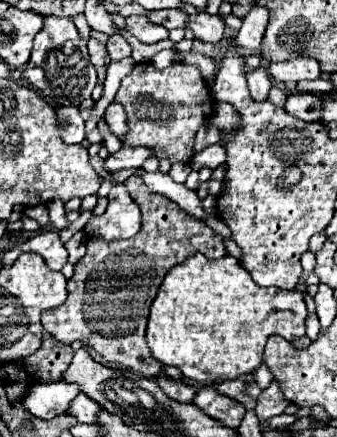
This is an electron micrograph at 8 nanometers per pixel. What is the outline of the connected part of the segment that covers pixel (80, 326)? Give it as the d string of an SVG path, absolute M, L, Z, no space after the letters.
M132 176L124 184L142 210L140 232L130 240L88 240L88 252L76 262L74 276L68 280L68 300L64 306L44 314L42 326L64 344L78 340L88 344L106 362L116 362L144 378L154 378L162 364L152 356L144 334L150 306L166 272L196 252L206 258L220 258L226 254L226 248L220 234L188 216L176 202L150 192L140 176Z

